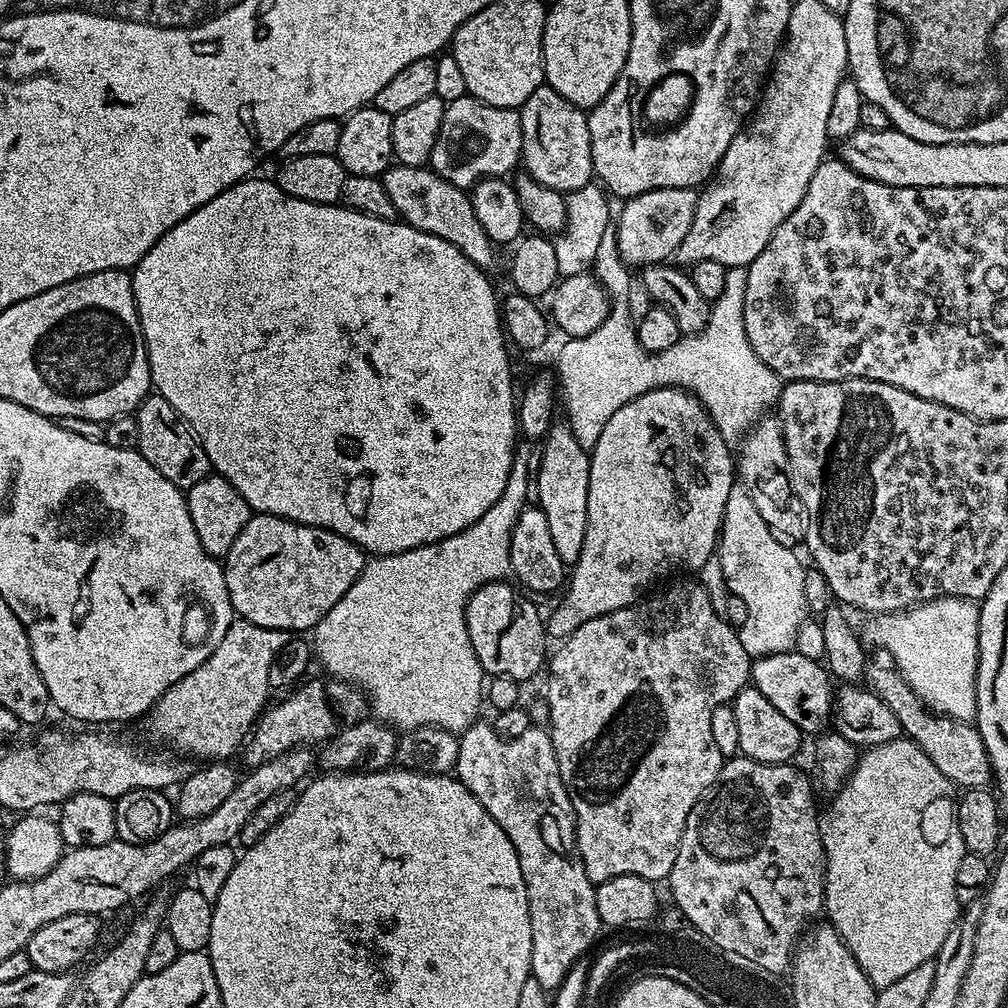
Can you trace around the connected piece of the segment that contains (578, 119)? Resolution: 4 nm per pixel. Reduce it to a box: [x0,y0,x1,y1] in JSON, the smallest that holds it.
[519,86,593,194]

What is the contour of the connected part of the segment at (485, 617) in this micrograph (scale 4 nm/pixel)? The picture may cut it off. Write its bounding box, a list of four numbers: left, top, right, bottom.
[466,582,546,682]

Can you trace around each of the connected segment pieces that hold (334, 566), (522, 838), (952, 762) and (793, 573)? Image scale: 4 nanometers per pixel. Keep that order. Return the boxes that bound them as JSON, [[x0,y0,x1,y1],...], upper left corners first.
[[222,514,366,634],[454,722,598,994],[866,650,993,789],[718,486,808,657]]

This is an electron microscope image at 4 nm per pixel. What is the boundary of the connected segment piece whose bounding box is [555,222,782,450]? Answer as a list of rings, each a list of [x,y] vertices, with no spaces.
[[[610,223],[603,231],[601,240],[599,241],[598,250],[595,251],[594,262],[591,268],[591,275],[595,276],[596,281],[606,290],[609,298],[608,313],[606,314],[606,322],[602,322],[602,326],[598,326],[598,330],[590,330],[590,334],[585,336],[573,336],[565,339],[564,345],[560,348],[560,353],[556,356],[556,372],[558,377],[558,392],[562,397],[562,408],[564,404],[564,412],[568,429],[574,434],[574,438],[578,438],[578,446],[591,450],[598,442],[598,437],[602,434],[602,426],[606,426],[606,422],[610,422],[610,417],[613,416],[614,410],[622,410],[622,406],[626,406],[626,402],[630,402],[634,398],[638,398],[642,394],[646,394],[650,390],[658,390],[659,388],[682,388],[685,392],[690,392],[702,402],[702,406],[710,414],[710,418],[714,422],[714,426],[718,430],[718,434],[722,434],[722,438],[729,446],[739,445],[740,441],[748,435],[751,428],[762,419],[765,419],[767,408],[775,409],[780,399],[780,390],[782,381],[778,374],[774,374],[774,370],[770,370],[770,366],[766,366],[766,362],[762,362],[762,358],[758,358],[758,354],[754,354],[754,346],[750,346],[750,338],[746,338],[746,326],[744,325],[744,303],[746,302],[746,274],[747,267],[730,268],[726,274],[726,282],[722,286],[722,294],[717,300],[711,301],[708,309],[708,325],[704,327],[698,334],[693,336],[681,335],[678,342],[674,342],[674,346],[670,346],[670,350],[662,350],[661,352],[647,352],[641,347],[636,337],[636,326],[634,323],[634,312],[632,316],[632,308],[628,305],[628,299],[632,296],[632,276],[629,265],[625,264],[620,251],[618,250],[618,238],[616,237],[615,223]]]

